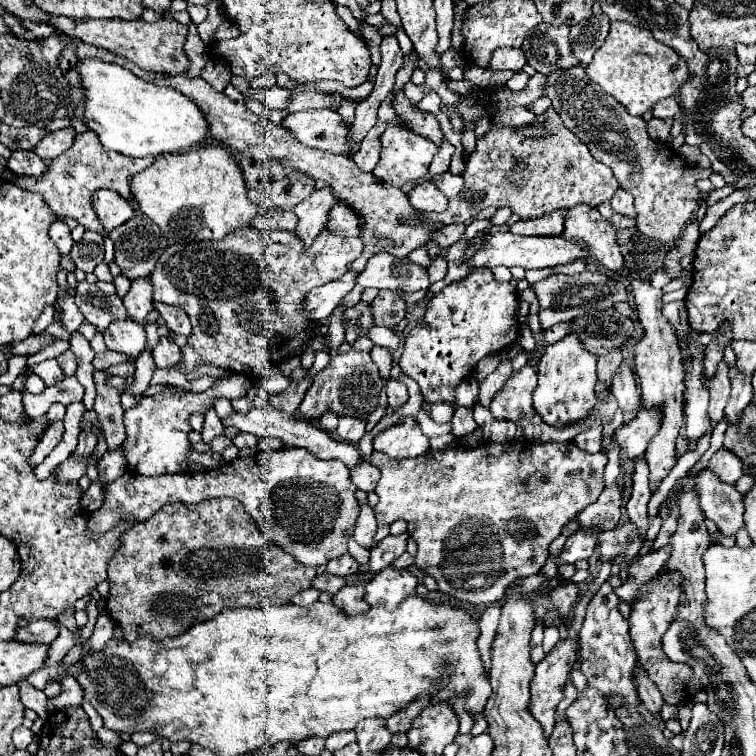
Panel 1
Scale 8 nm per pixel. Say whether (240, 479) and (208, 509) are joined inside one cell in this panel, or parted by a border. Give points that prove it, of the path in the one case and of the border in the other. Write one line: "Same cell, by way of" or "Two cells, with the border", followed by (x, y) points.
Two cells, with the border (170, 503), (198, 504), (207, 498), (234, 498), (243, 505), (245, 512), (254, 521)

